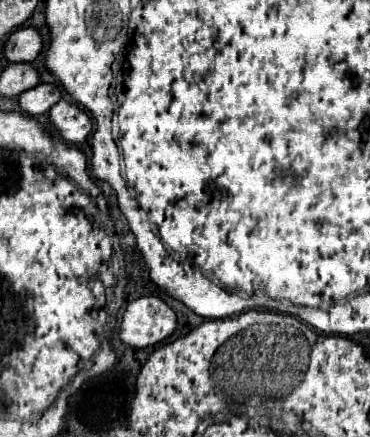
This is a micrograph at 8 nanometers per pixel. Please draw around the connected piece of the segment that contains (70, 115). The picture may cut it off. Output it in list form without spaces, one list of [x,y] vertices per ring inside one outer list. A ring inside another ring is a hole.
[[[60,100],[50,108],[50,120],[56,126],[56,132],[68,144],[80,144],[92,132],[92,120],[88,112],[74,102]]]

